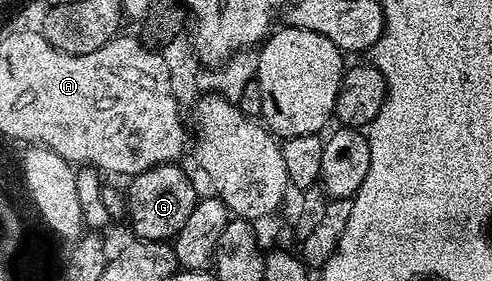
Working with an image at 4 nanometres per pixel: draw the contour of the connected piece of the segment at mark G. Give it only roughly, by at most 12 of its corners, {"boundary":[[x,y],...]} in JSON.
{"boundary":[[177,164],[136,175],[128,221],[138,239],[183,228],[199,193]]}

